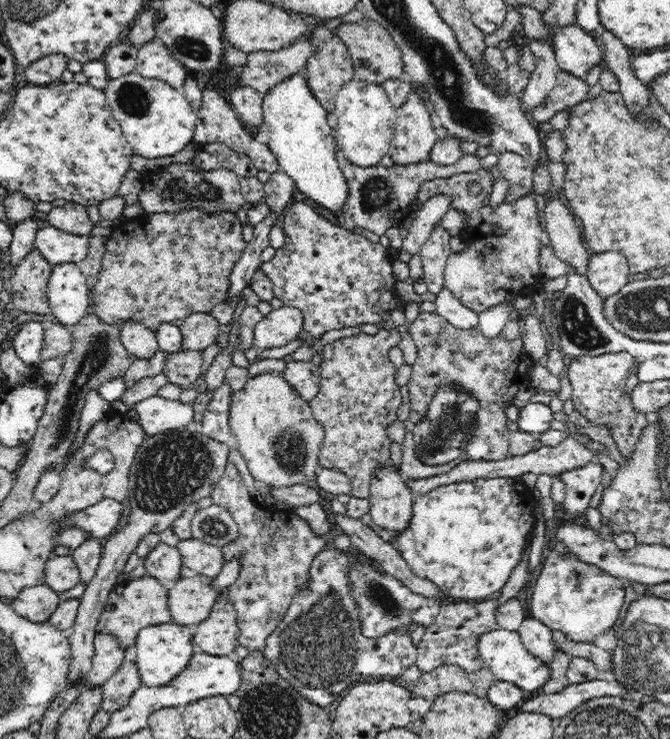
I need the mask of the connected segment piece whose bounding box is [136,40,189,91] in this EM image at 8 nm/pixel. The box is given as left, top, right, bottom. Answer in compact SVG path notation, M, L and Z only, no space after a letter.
M158 41L140 46L137 52L137 73L145 78L161 79L169 86L183 91L189 77L182 63L174 60L168 47Z

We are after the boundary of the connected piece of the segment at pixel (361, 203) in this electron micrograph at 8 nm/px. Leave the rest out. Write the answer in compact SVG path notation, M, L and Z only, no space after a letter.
M338 150L337 161L339 167L342 169L342 173L346 175L350 185L350 196L348 196L349 199L345 207L345 217L353 226L384 236L386 230L398 227L407 218L422 182L436 177L449 177L463 172L475 172L475 170L482 168L480 160L478 154L466 154L461 160L447 165L428 161L424 164L394 165L389 168L381 164L359 167L348 161L343 153Z

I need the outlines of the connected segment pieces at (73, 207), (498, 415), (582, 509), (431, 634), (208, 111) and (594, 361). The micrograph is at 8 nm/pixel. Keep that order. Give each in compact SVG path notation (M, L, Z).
M72 202L54 207L44 218L47 224L76 236L90 235L94 226L88 218L86 208Z
M426 312L419 313L417 319L409 328L409 331L412 333L417 346L418 359L416 360L416 363L412 365L413 372L410 376L410 380L408 380L408 384L406 384L410 391L409 396L411 399L411 406L409 417L405 422L407 427L406 439L402 444L403 460L400 472L404 478L421 479L438 476L439 474L448 472L454 467L454 464L464 459L502 460L503 458L510 457L509 434L511 431L506 427L506 420L508 419L502 410L504 410L506 406L513 404L515 394L518 390L530 389L531 380L529 377L529 370L533 365L533 362L524 353L523 337L518 336L518 338L511 342L506 341L503 334L500 334L498 338L486 338L478 326L472 328L472 330L460 330L459 328L452 326L443 316L440 316L437 313L431 314Z
M597 460L576 470L564 472L557 476L566 483L566 496L563 502L564 514L569 521L578 522L590 508L592 496L600 488L604 470Z
M528 556L514 570L510 581L500 590L500 597L494 602L485 600L468 602L459 600L456 603L441 604L441 610L436 621L426 628L426 634L417 644L417 667L420 672L430 672L444 665L456 665L471 674L480 670L484 664L478 654L478 638L486 632L499 630L501 627L496 619L498 606L515 599L526 583L528 576Z
M204 88L202 90L202 104L196 114L197 126L195 127L193 140L197 144L222 142L237 152L248 154L258 170L267 170L271 174L281 170L272 150L266 144L261 144L249 135L246 128L242 126L242 123L237 118L232 106L222 97L222 94L218 90L210 90L210 88Z
M628 352L600 356L572 357L565 371L565 378L572 387L573 410L580 412L594 426L607 428L616 448L627 459L634 454L636 444L652 417L634 407L631 395L625 394L630 372L637 368L636 360Z

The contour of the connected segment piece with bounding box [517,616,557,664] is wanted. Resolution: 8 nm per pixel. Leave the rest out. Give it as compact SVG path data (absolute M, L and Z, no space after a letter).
M529 616L522 622L517 632L526 649L550 664L557 649L552 629L542 624L538 618Z

